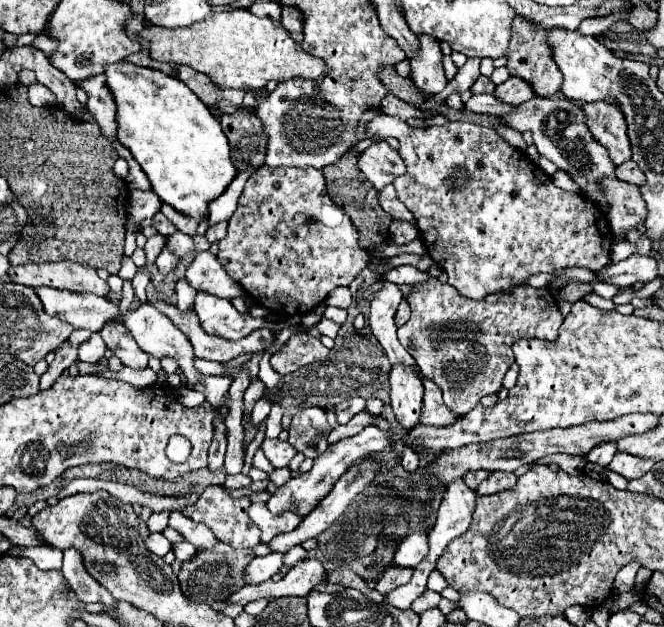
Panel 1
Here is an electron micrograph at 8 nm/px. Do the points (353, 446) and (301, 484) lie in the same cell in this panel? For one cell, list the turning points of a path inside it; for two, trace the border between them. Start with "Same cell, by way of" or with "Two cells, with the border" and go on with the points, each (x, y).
Same cell, by way of (316, 472)

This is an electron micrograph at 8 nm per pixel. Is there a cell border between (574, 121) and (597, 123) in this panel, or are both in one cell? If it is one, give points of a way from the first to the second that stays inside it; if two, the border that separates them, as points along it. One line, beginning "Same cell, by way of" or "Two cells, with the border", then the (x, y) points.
Two cells, with the border (581, 103), (581, 108), (585, 115), (585, 124), (588, 126), (592, 137), (595, 137), (596, 141), (599, 141), (600, 145), (607, 149)

